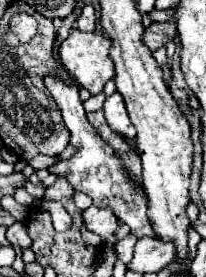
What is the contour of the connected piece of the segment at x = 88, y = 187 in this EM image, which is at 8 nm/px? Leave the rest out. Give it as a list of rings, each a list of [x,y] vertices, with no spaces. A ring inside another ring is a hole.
[[[51,75],[45,77],[45,87],[49,89],[49,93],[53,95],[53,99],[57,101],[57,105],[63,113],[63,121],[67,123],[67,129],[71,133],[71,145],[77,147],[77,151],[71,159],[49,167],[49,171],[59,177],[65,177],[75,191],[83,191],[85,195],[89,195],[97,207],[111,207],[115,217],[119,221],[123,221],[125,225],[129,225],[129,229],[135,237],[156,236],[151,221],[147,217],[145,191],[141,191],[139,185],[127,175],[121,161],[115,157],[113,149],[107,143],[103,143],[101,135],[95,131],[95,127],[91,127],[87,113],[83,109],[83,103],[79,99],[79,87],[75,83],[65,85],[61,79],[55,79]]]

